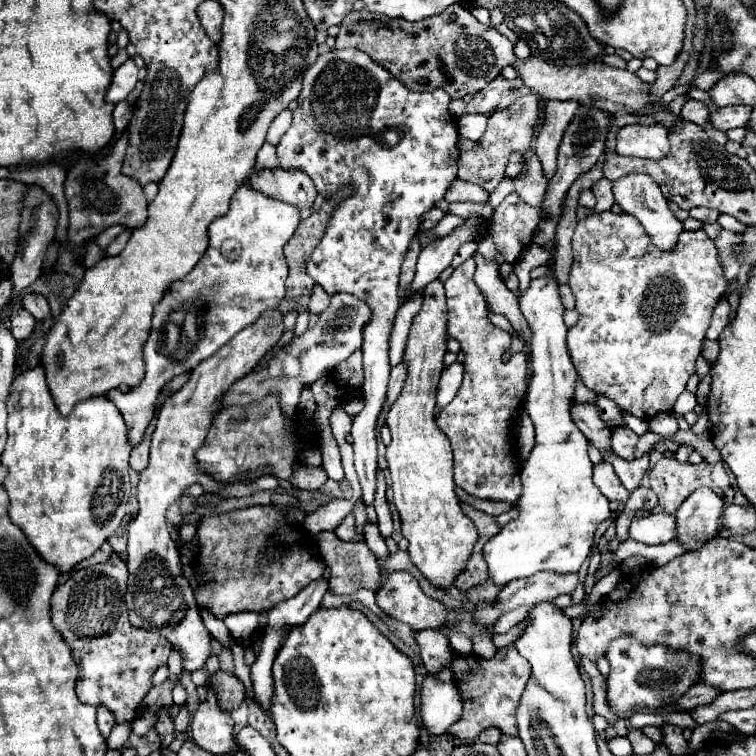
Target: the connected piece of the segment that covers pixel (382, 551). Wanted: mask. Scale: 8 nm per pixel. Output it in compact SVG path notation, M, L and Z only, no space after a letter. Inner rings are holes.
M369 520L365 524L364 538L369 549L375 554L378 560L387 558L388 549L384 539L381 537L377 525L371 524Z

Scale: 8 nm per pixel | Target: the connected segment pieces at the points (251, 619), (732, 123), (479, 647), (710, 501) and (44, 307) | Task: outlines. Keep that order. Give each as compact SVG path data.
M241 612L241 614L227 614L223 618L225 626L229 628L231 636L237 642L251 642L251 638L257 634L257 612Z
M735 104L735 106L725 106L719 108L717 112L711 114L711 122L719 130L731 130L731 128L743 128L751 116L753 108L745 104Z
M477 634L473 638L473 653L486 660L490 660L497 653L497 648L491 642L491 634Z
M697 488L677 510L677 542L687 550L699 550L717 534L723 500L711 488Z
M29 292L29 294L25 294L25 296L23 296L21 304L23 304L23 308L25 308L27 312L31 312L37 320L45 320L45 318L49 318L49 316L51 316L49 302L47 302L47 298L45 298L45 296L41 296L41 294Z

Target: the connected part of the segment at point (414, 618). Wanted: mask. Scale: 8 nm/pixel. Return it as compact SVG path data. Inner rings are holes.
M393 572L383 582L383 586L379 588L379 592L377 592L377 604L391 618L409 624L415 632L421 632L421 630L441 630L443 624L447 622L447 616L449 616L449 608L443 602L425 596L423 590L419 588L419 582L409 572Z

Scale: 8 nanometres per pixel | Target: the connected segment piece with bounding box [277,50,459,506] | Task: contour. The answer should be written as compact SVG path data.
M331 50L319 54L317 62L303 76L303 90L297 98L299 106L293 112L293 124L277 144L277 156L281 168L305 172L323 200L335 196L343 186L353 190L351 196L339 200L331 212L327 230L319 246L313 250L307 262L307 274L315 284L333 296L347 292L371 308L371 320L363 328L363 370L365 382L361 386L365 406L353 418L353 448L355 470L361 482L361 500L365 506L373 506L377 490L377 418L387 398L389 384L389 336L393 330L395 314L399 308L397 282L403 256L411 238L419 232L421 214L435 208L445 198L447 188L457 178L457 122L449 114L449 96L441 88L433 92L411 92L399 80L395 80L385 68L375 64L367 54L359 50Z

